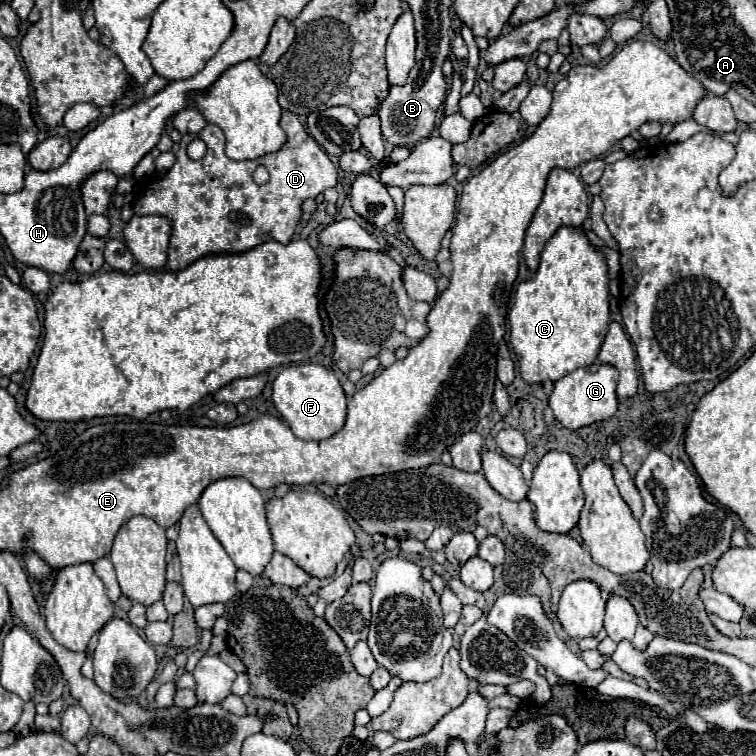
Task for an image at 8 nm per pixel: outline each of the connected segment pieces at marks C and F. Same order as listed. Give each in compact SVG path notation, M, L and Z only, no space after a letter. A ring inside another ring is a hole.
M574 226L558 228L556 234L544 246L536 276L518 284L514 306L508 314L510 340L518 356L522 378L526 378L526 382L544 382L544 380L556 382L568 372L596 362L610 324L608 284L610 284L610 276L608 276L606 256L600 248L590 244L584 228L574 228Z
M296 364L284 368L272 382L272 402L290 430L302 440L330 438L346 422L346 394L338 378L320 364Z

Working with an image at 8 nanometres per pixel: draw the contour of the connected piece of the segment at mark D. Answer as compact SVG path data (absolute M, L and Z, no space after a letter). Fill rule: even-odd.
M288 112L282 114L280 126L286 132L286 144L272 154L256 160L236 162L224 154L224 134L216 124L208 124L196 138L202 138L208 152L202 160L190 160L186 146L194 134L182 136L180 150L174 166L164 178L154 178L142 186L140 198L134 204L134 214L160 214L172 220L168 268L182 270L206 254L244 252L266 240L288 244L302 216L302 202L316 198L326 188L336 186L338 168L330 162L328 154L304 130L300 120ZM264 164L270 180L258 186L252 180L256 166Z

